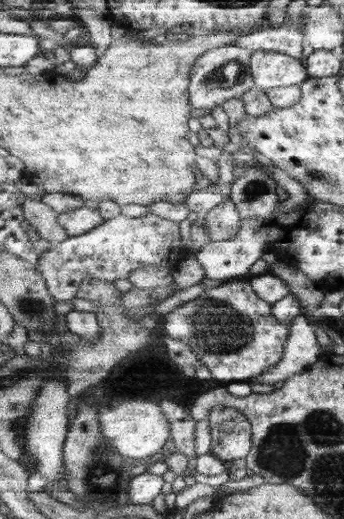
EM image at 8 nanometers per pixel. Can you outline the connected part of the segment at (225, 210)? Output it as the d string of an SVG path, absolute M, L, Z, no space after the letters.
M229 198L208 213L205 220L200 223L205 225L211 242L222 242L232 240L240 232L243 218L236 204Z

